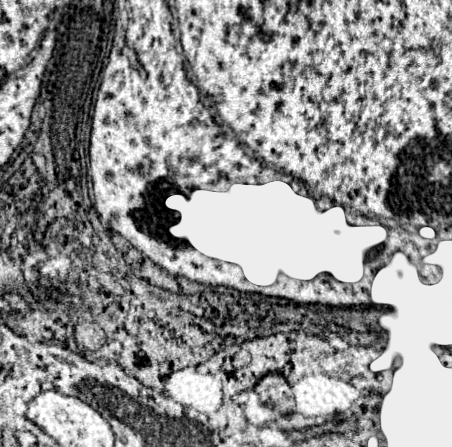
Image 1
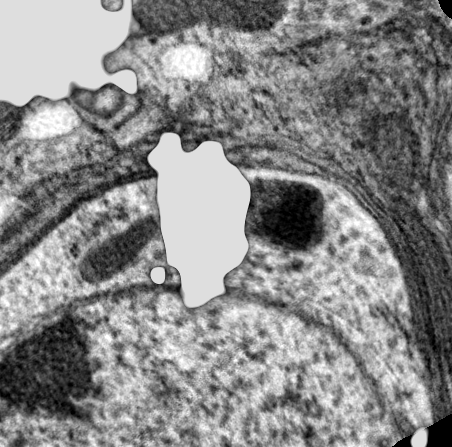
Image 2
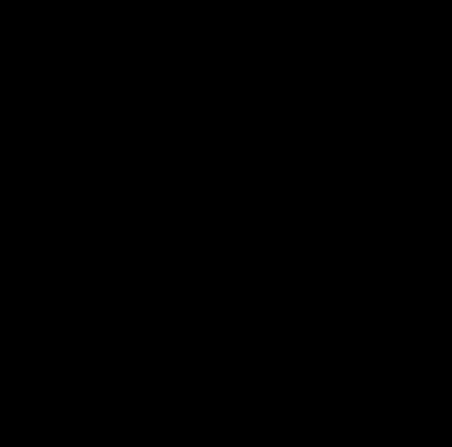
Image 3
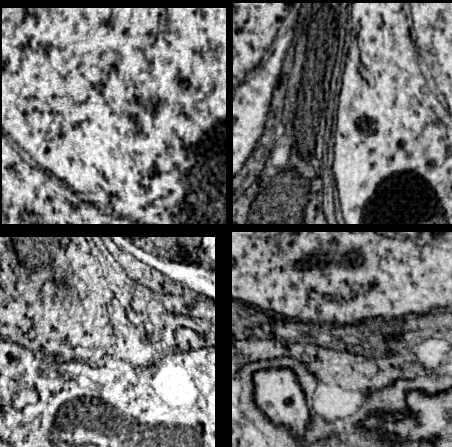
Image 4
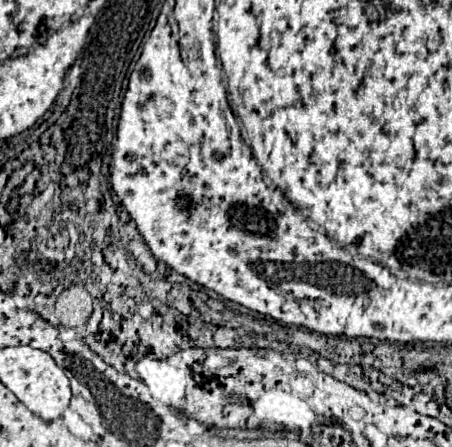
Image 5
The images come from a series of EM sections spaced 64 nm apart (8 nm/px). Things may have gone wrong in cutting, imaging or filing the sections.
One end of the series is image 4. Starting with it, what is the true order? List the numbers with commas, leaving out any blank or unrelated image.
4, 2, 1, 5

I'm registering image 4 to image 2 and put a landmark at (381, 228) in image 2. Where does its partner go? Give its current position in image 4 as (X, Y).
(332, 154)

